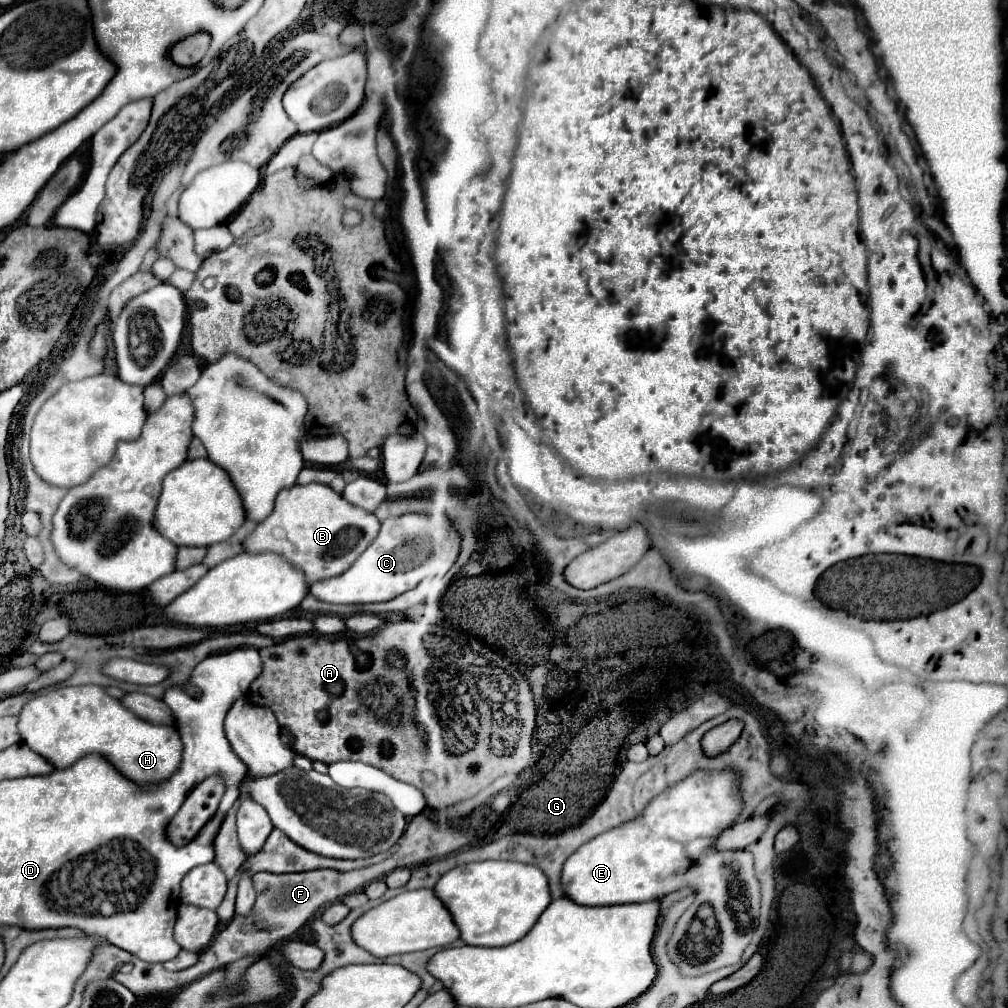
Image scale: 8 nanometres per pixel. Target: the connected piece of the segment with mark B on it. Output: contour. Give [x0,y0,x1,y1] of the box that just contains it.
[245,485,381,585]

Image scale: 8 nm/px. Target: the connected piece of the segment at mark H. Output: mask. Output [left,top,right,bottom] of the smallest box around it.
[17,685,181,785]

